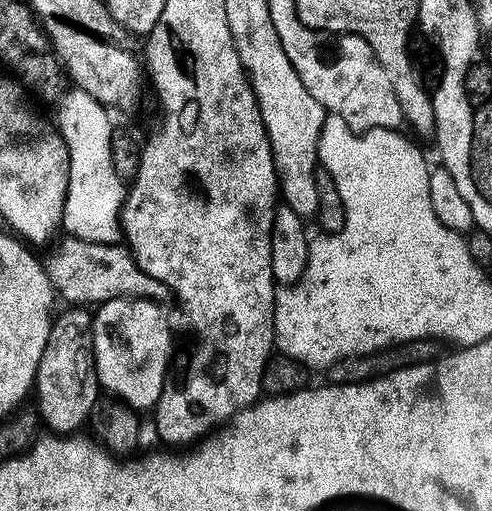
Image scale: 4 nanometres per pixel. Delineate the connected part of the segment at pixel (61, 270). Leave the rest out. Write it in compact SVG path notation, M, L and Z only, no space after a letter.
M65 237L48 259L46 257L43 266L54 292L60 298L62 295L69 305L100 305L117 298L165 301L171 295L169 286L143 271L128 246L117 243L96 243Z

